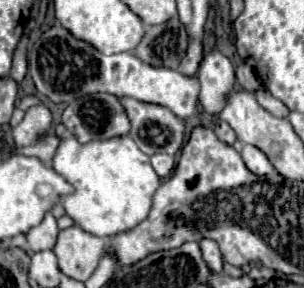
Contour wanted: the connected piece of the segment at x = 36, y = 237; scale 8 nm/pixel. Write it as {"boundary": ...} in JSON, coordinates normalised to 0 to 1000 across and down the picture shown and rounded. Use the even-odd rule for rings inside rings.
{"boundary":[[[158,736],[158,743],[145,750],[145,764],[86,813],[86,826],[92,826],[92,861],[99,861],[105,875],[132,875],[132,868],[164,868],[164,861],[178,861],[184,826],[191,826],[191,806],[197,806],[197,799],[191,799],[191,785],[184,785],[184,757]]]}

